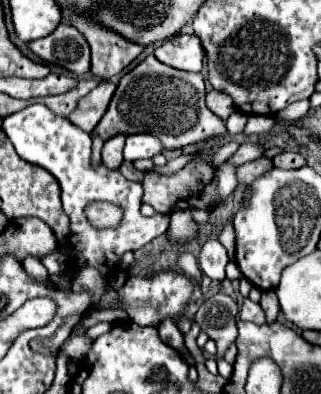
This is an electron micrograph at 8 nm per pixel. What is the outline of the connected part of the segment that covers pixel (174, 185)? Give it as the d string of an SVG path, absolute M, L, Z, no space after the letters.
M197 156L183 170L179 170L171 176L163 176L155 170L145 172L143 188L145 188L143 202L153 206L155 212L159 212L159 214L171 214L181 208L211 210L215 206L215 168L209 166L203 156Z

